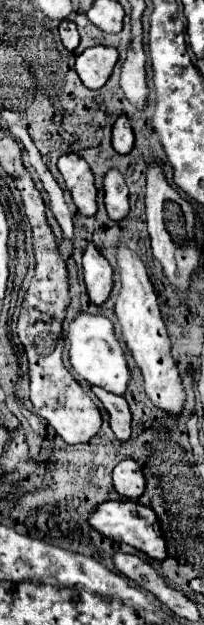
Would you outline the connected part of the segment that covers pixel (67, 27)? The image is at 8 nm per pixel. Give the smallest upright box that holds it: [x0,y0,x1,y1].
[60,19,80,51]

